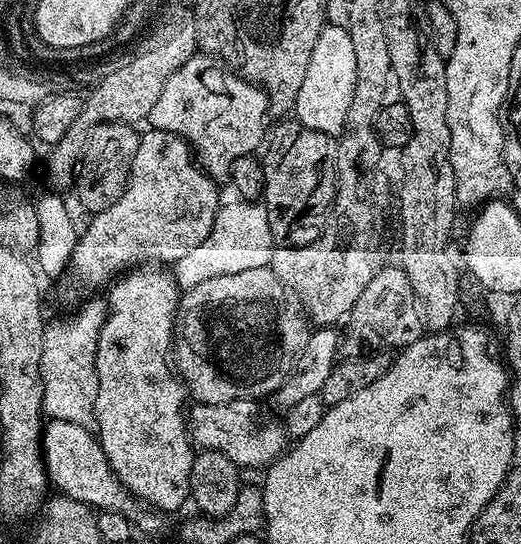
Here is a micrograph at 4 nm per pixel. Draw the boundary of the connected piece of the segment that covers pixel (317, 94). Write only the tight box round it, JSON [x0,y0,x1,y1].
[292,23,355,137]

